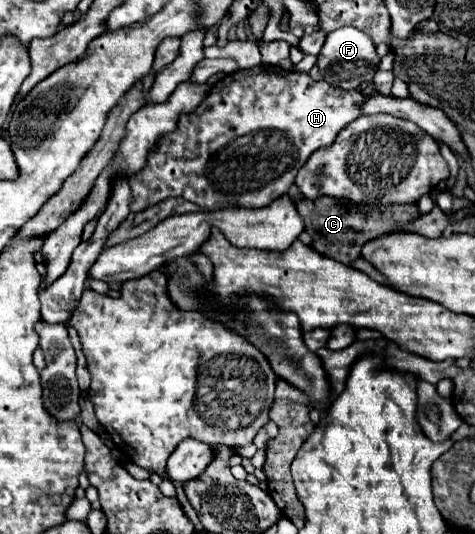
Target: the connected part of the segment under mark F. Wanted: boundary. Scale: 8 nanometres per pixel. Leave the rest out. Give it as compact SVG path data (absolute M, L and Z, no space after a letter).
M338 28L326 36L326 42L318 54L316 66L324 74L324 80L342 90L358 90L362 82L370 82L378 70L380 58L376 56L374 42L356 28Z

